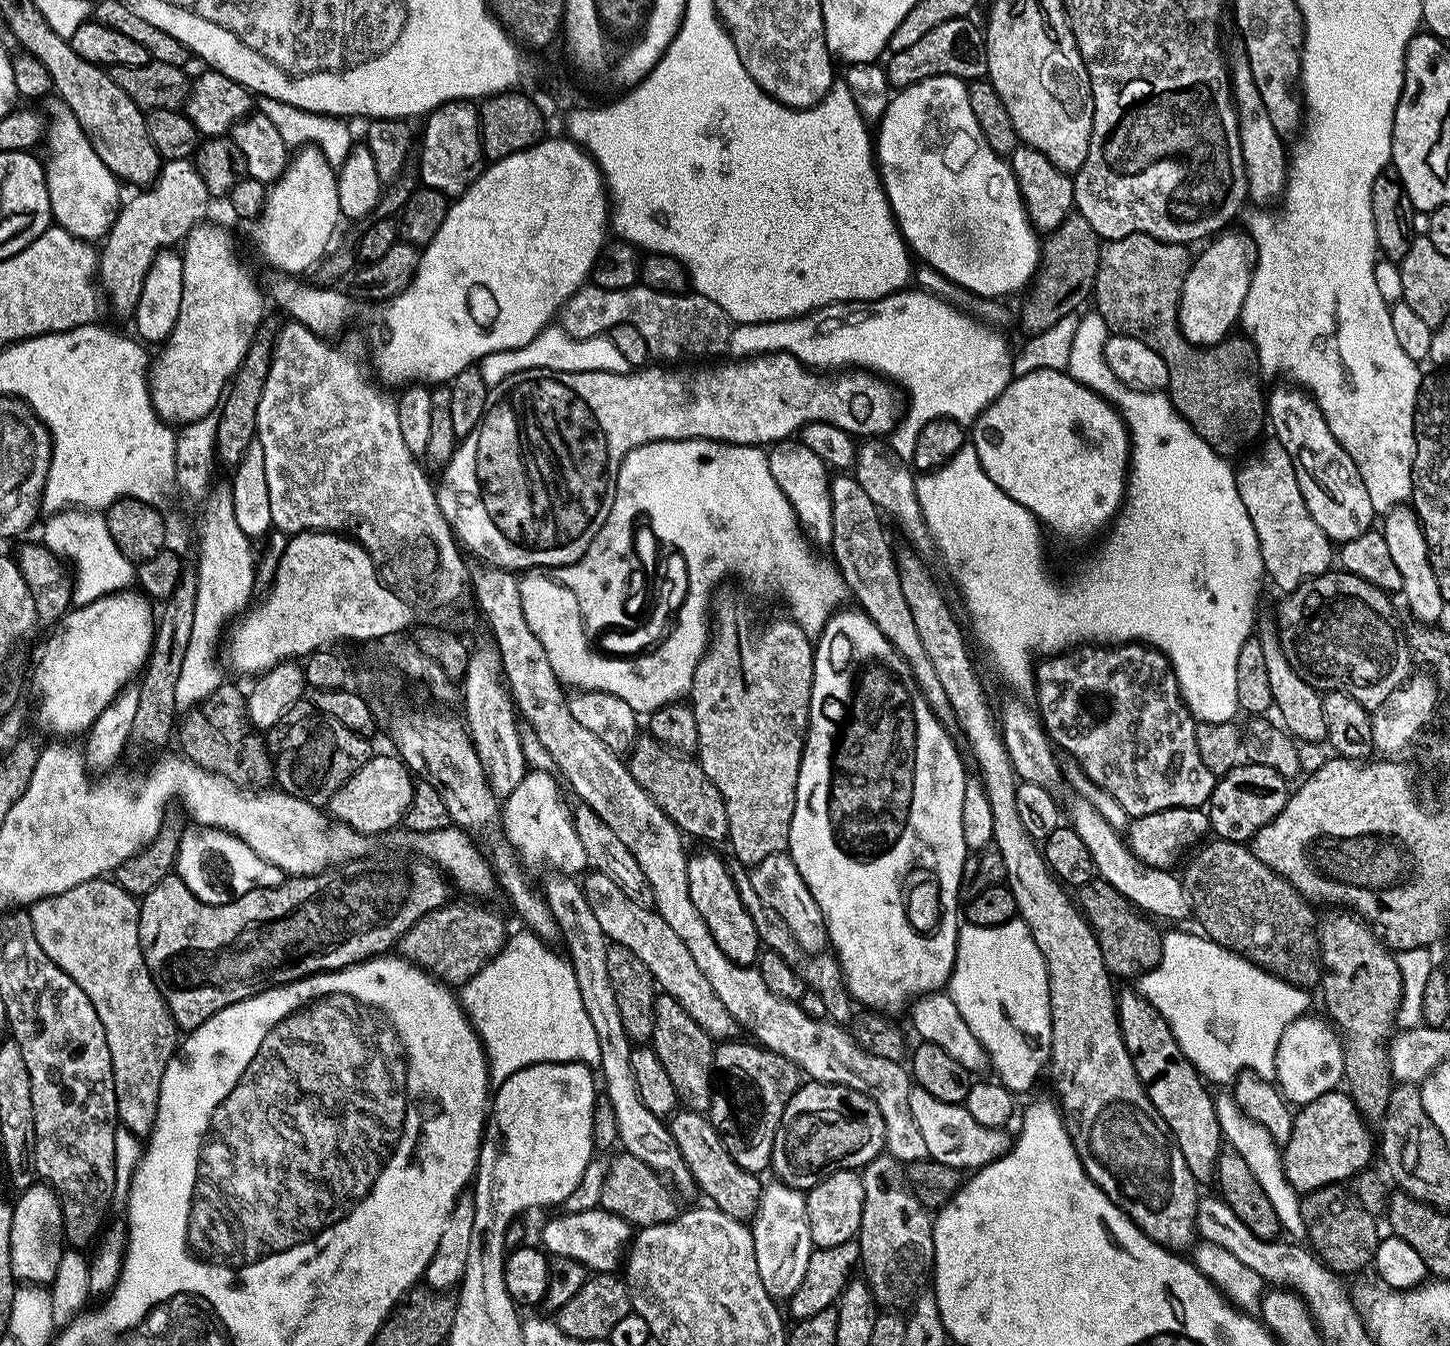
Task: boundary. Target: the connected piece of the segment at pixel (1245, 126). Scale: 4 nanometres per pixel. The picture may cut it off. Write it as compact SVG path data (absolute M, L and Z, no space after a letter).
M1242 52L1230 62L1229 85L1233 92L1233 100L1239 114L1240 137L1242 138L1242 150L1244 165L1247 167L1249 199L1264 206L1267 200L1281 199L1288 183L1288 150L1284 148L1285 141L1270 119L1266 110L1258 86L1254 82L1253 70L1250 69L1248 57Z

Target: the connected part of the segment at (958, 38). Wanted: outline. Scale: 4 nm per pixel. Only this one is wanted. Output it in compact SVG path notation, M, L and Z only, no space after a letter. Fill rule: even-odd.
M965 18L946 22L919 39L908 50L895 53L888 64L888 80L896 90L912 88L930 78L953 76L965 82L982 80L988 74L988 49L986 36L972 25L971 19Z

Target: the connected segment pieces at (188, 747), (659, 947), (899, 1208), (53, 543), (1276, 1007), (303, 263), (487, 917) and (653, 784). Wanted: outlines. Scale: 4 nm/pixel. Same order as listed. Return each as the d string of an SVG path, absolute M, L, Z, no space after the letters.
M231 682L227 683L203 707L185 716L188 717L185 720L183 717L182 723L178 728L178 744L180 740L181 746L184 747L182 749L183 755L187 759L197 764L199 768L204 768L207 772L216 772L242 788L260 790L265 786L271 785L268 783L276 776L276 764L272 761L272 756L268 753L267 746L264 745L263 738L265 737L257 734L249 727L248 697L245 689L235 688Z
M595 870L589 871L588 877L585 875L582 880L583 892L588 899L590 906L593 908L594 917L598 918L598 923L602 926L607 938L613 945L628 947L630 951L638 956L650 970L650 974L656 979L659 991L665 996L674 998L686 1014L690 1016L706 1032L712 1036L716 1042L732 1042L737 1039L736 1032L741 1031L741 1026L732 1016L726 1004L722 1002L718 994L715 993L714 987L707 980L706 974L698 968L698 963L694 960L694 955L687 949L686 942L682 940L664 921L660 913L652 908L643 908L636 905L623 892L622 886L613 878L608 878L606 874Z
M881 1154L863 1169L866 1202L858 1237L860 1260L864 1263L863 1279L875 1303L884 1310L904 1310L916 1300L920 1283L929 1279L936 1251L932 1237L929 1209L908 1187L905 1165L889 1154Z
M69 510L57 513L48 520L42 542L57 559L74 563L77 576L72 599L77 607L93 604L103 597L127 591L135 585L137 567L122 554L118 544L114 542L103 513Z
M1172 932L1164 936L1162 962L1152 972L1147 972L1138 981L1138 991L1162 1014L1170 1026L1178 1046L1209 1083L1231 1085L1244 1073L1255 1074L1261 1079L1273 1081L1276 1077L1278 1042L1282 1034L1295 1020L1309 1015L1312 1000L1303 987L1287 984L1251 964L1241 956L1233 956L1222 946L1203 935L1191 936L1188 932Z
M309 146L297 156L300 157L297 160L295 157L289 163L288 168L284 171L284 176L277 180L274 187L269 191L268 204L264 207L264 214L254 224L256 248L264 255L265 262L270 267L284 272L280 274L287 274L292 278L303 277L303 272L310 271L316 263L319 265L329 255L328 247L331 246L332 239L336 236L336 227L342 224L340 181L337 169L318 148Z
M472 898L460 899L464 900L458 901L457 904L449 902L437 912L431 912L429 916L422 918L422 922L418 922L414 930L407 932L398 944L403 959L415 964L418 968L423 968L425 972L448 986L463 986L472 981L502 951L510 939L510 931L508 932L507 926L504 925L503 918L498 913L491 912L484 905L487 903L477 902Z
M644 734L631 750L630 767L638 786L650 793L652 801L680 827L685 837L709 840L712 844L728 840L730 818L726 814L726 802L718 786L710 782L702 766L691 755L681 754L651 734Z

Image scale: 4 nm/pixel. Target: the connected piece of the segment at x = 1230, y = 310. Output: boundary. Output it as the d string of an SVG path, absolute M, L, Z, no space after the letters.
M1228 230L1217 235L1207 245L1209 248L1201 256L1197 255L1195 257L1190 274L1182 286L1180 333L1199 348L1212 348L1233 335L1232 327L1235 329L1240 321L1242 306L1246 304L1246 294L1250 294L1250 286L1256 273L1256 244L1247 231L1232 231Z

